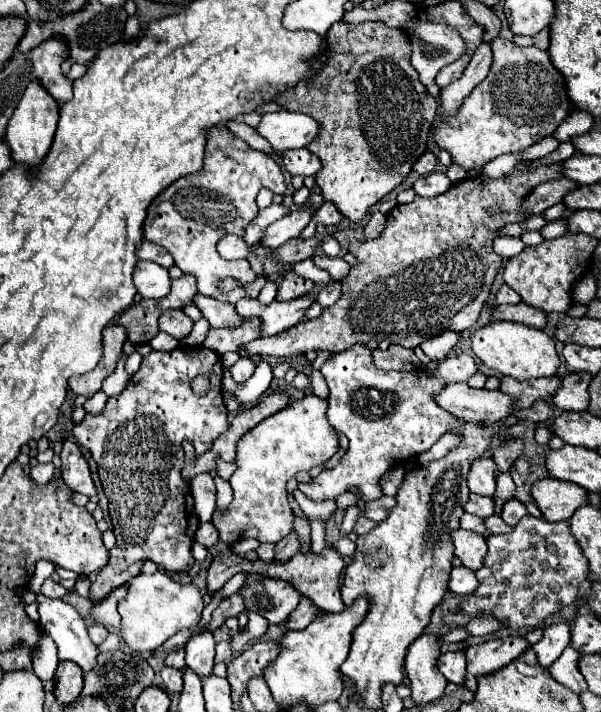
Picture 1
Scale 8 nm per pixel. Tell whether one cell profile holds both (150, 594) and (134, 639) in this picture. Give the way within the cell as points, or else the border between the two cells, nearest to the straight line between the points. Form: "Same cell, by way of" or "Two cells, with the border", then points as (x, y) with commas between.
Same cell, by way of (132, 637)

